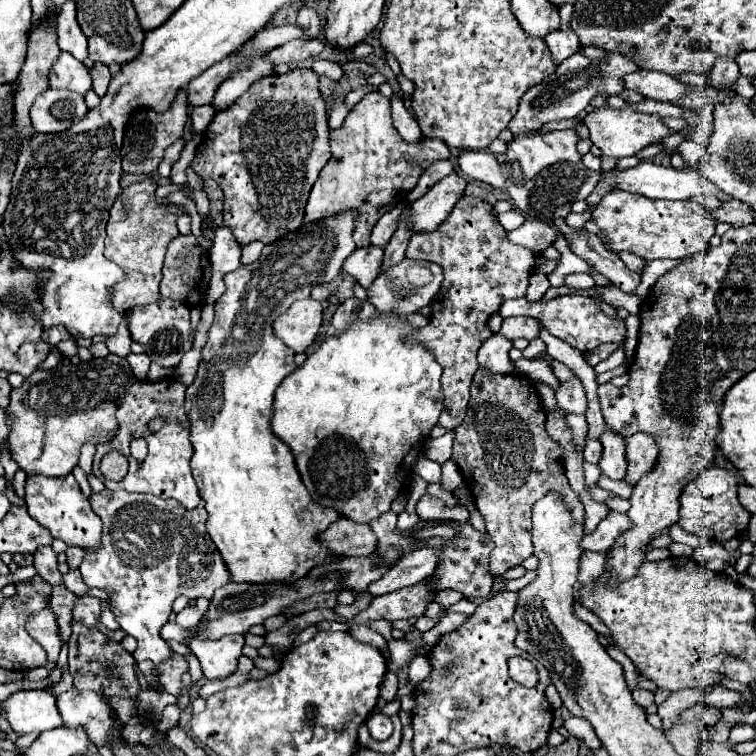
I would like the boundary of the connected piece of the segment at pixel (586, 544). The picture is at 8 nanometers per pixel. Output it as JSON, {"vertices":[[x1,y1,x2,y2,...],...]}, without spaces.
{"vertices":[[610,512,600,524,598,528,592,532,590,538,584,538,580,542,580,546,584,550,594,550,594,552,604,552,608,548,614,546,616,538,626,532,628,528,632,528,632,522,628,518,628,514,620,514,620,512]]}

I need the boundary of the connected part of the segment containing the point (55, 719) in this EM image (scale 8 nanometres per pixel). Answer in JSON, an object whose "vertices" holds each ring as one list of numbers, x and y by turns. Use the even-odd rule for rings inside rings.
{"vertices":[[20,690,2,702,8,722,18,734,40,734,62,726,56,698,48,692]]}

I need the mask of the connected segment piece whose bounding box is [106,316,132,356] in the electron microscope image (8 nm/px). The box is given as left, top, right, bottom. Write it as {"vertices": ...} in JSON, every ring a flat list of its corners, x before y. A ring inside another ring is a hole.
{"vertices":[[124,316,122,324,118,326,116,336,108,336,108,338,106,338,106,346,108,346,110,352,116,352,118,356,128,356,128,354,130,354,130,344,132,344,132,338,130,338,130,334,128,334,126,316]]}

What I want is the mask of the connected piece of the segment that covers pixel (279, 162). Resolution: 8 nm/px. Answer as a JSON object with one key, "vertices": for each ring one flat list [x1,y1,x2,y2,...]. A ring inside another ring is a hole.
{"vertices":[[296,68,288,74,272,74,254,82,232,106,216,112,204,132,202,144,190,168,202,178,212,178,224,192,224,224,228,224,240,244,260,240,264,244,296,230,304,220,308,194,318,172,330,158,330,138,326,124,326,106,320,92,320,76,308,68]]}

